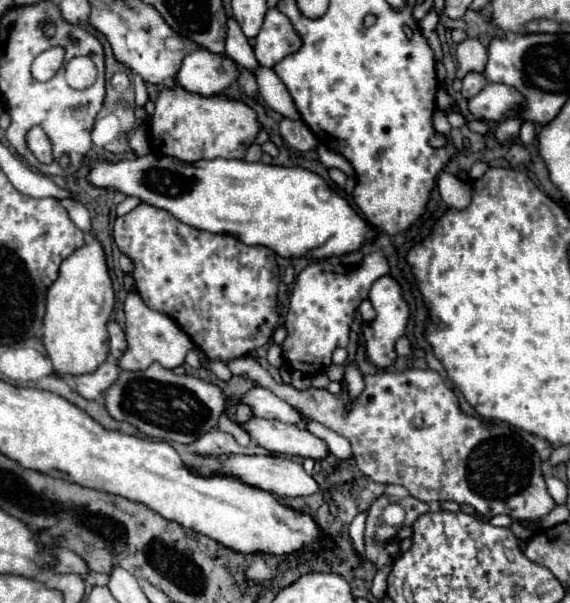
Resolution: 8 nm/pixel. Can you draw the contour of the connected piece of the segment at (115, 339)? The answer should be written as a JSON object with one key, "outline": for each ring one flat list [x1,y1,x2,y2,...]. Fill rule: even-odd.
{"outline":[[114,320,108,322,108,334,110,334,110,354,114,358,120,358,120,354,126,350,126,338,122,328]]}

